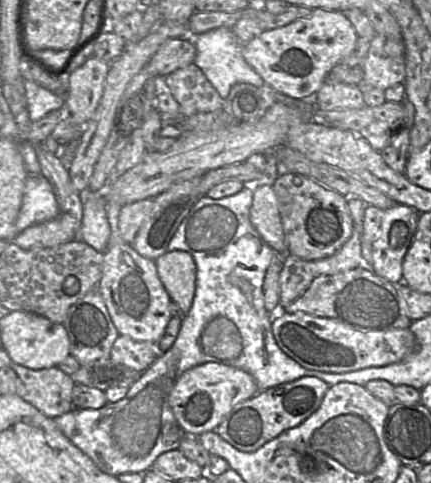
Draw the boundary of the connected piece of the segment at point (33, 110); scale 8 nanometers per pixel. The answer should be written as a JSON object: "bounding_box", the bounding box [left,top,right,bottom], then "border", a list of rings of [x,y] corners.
{"bounding_box":[25,79,64,122],"border":[[[30,79],[25,80],[28,112],[32,122],[39,121],[49,112],[64,110],[64,96],[57,95]]]}

